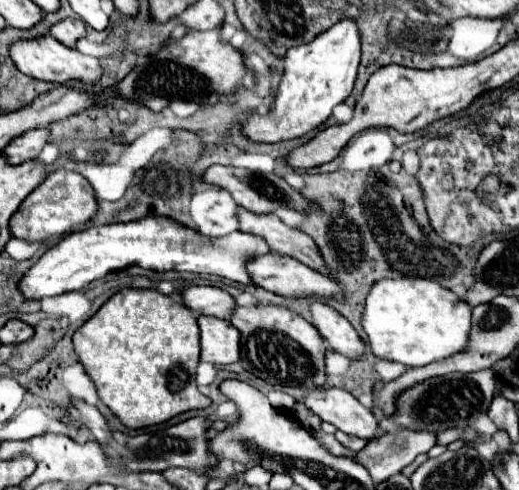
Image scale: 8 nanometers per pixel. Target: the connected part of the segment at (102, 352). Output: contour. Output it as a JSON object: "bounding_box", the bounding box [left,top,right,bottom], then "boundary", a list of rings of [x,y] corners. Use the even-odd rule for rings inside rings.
{"bounding_box":[73,288,211,430],"boundary":[[[123,288],[109,298],[99,312],[87,320],[75,334],[73,346],[77,360],[93,380],[99,400],[131,430],[163,424],[173,416],[189,410],[207,408],[211,400],[197,390],[195,368],[199,364],[199,326],[189,308],[171,300],[159,290],[133,290]]]}

